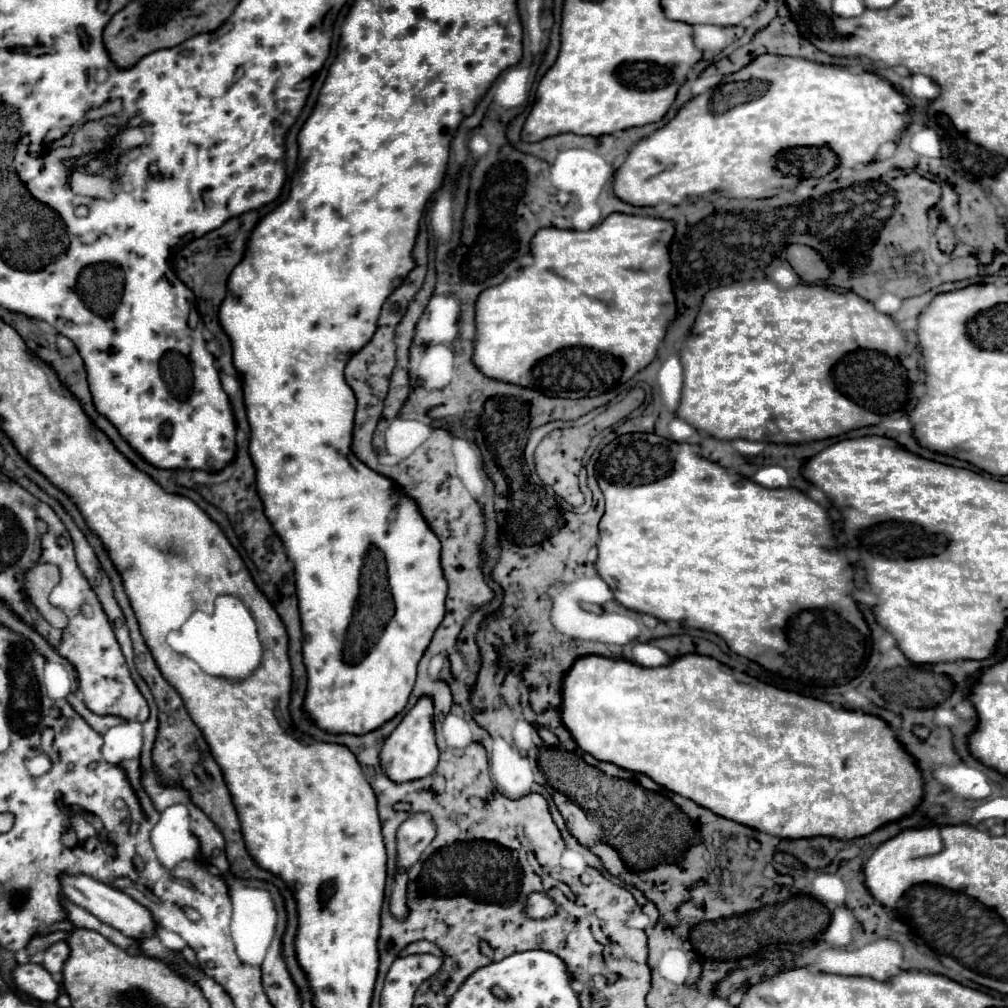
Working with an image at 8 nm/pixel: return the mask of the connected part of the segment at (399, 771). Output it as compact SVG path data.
M423 696L385 740L385 746L381 748L381 768L385 770L385 774L389 774L389 778L393 778L393 782L411 782L433 774L437 762L439 750L433 730L433 702L431 698Z

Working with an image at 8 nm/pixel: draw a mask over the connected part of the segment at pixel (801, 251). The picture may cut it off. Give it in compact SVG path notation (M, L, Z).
M787 246L787 262L793 266L793 270L801 276L803 282L827 280L831 276L829 264L811 246Z

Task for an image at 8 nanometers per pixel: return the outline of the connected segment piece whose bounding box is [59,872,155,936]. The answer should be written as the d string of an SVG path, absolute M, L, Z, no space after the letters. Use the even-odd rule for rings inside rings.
M61 872L59 874L59 882L61 882L61 894L71 900L73 904L85 908L87 912L95 914L101 922L121 930L125 936L143 936L143 934L153 934L155 932L155 922L153 922L153 916L147 908L143 908L141 904L137 904L133 898L129 898L125 892L113 888L113 886L107 886L99 880L93 880L85 874L67 874L67 872Z

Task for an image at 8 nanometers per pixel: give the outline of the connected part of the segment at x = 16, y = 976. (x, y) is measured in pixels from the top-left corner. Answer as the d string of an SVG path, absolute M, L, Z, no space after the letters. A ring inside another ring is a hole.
M21 964L11 972L11 978L19 992L39 1002L53 1002L59 996L59 984L41 964Z

